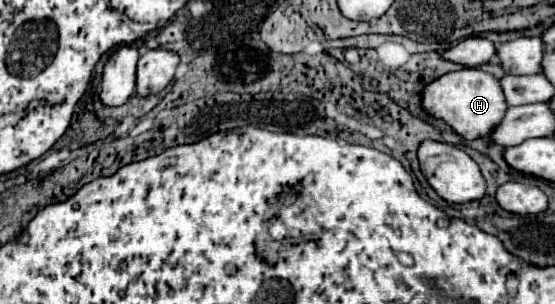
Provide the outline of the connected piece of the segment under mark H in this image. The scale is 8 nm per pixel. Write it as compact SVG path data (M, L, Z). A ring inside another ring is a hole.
M461 68L429 82L421 92L421 108L427 114L447 122L465 140L475 140L491 134L493 126L497 126L497 122L505 116L507 104L501 94L499 80L493 74L479 68Z

